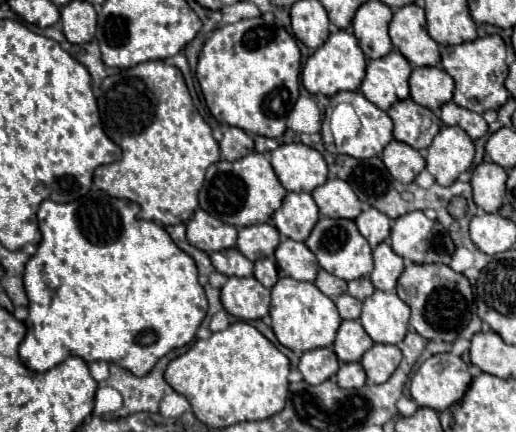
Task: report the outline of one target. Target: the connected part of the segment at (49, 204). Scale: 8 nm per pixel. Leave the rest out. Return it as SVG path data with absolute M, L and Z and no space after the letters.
M92 188L88 192L88 196L80 202L66 202L66 204L58 204L52 200L44 200L38 208L38 226L42 232L42 242L38 244L36 254L26 262L26 270L24 270L24 288L26 288L26 296L28 296L28 322L26 324L26 336L18 346L18 354L20 360L34 372L46 372L54 366L58 366L60 362L64 362L68 356L78 356L86 362L94 362L94 360L104 360L104 362L114 362L126 370L130 370L134 376L146 376L152 366L170 350L180 348L188 342L194 340L196 330L200 326L200 322L206 316L208 310L208 300L204 294L204 288L198 282L198 270L194 260L184 254L168 236L168 232L158 226L156 222L150 220L140 220L136 218L136 206L128 200L118 200L112 198L108 194L104 194L98 188Z

